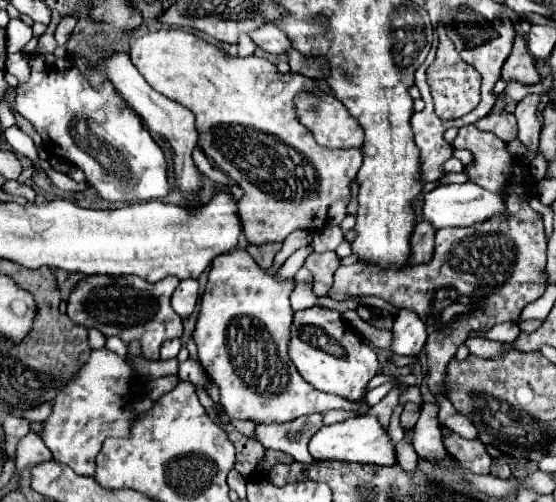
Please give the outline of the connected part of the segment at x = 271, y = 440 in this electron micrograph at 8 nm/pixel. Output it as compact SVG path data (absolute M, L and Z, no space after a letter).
M312 413L312 415L304 415L288 423L258 425L254 431L254 437L268 449L284 451L292 455L298 463L311 464L314 463L314 459L310 457L306 445L312 433L316 433L316 429L320 429L322 425L324 425L322 415Z

